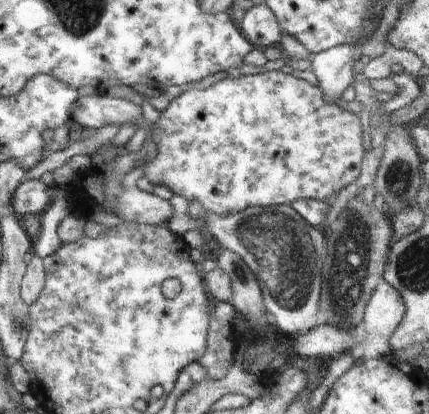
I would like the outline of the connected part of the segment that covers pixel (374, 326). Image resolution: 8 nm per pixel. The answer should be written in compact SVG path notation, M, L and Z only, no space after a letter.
M386 281L378 284L368 300L364 319L370 339L351 349L349 354L354 361L389 355L388 338L402 321L405 311L404 300L396 288Z

